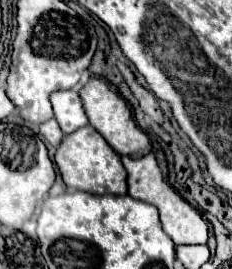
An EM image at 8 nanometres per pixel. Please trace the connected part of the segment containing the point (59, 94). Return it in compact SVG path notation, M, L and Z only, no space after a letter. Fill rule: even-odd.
M55 91L51 95L51 105L55 111L55 119L65 135L87 125L87 115L83 109L83 101L77 91Z

